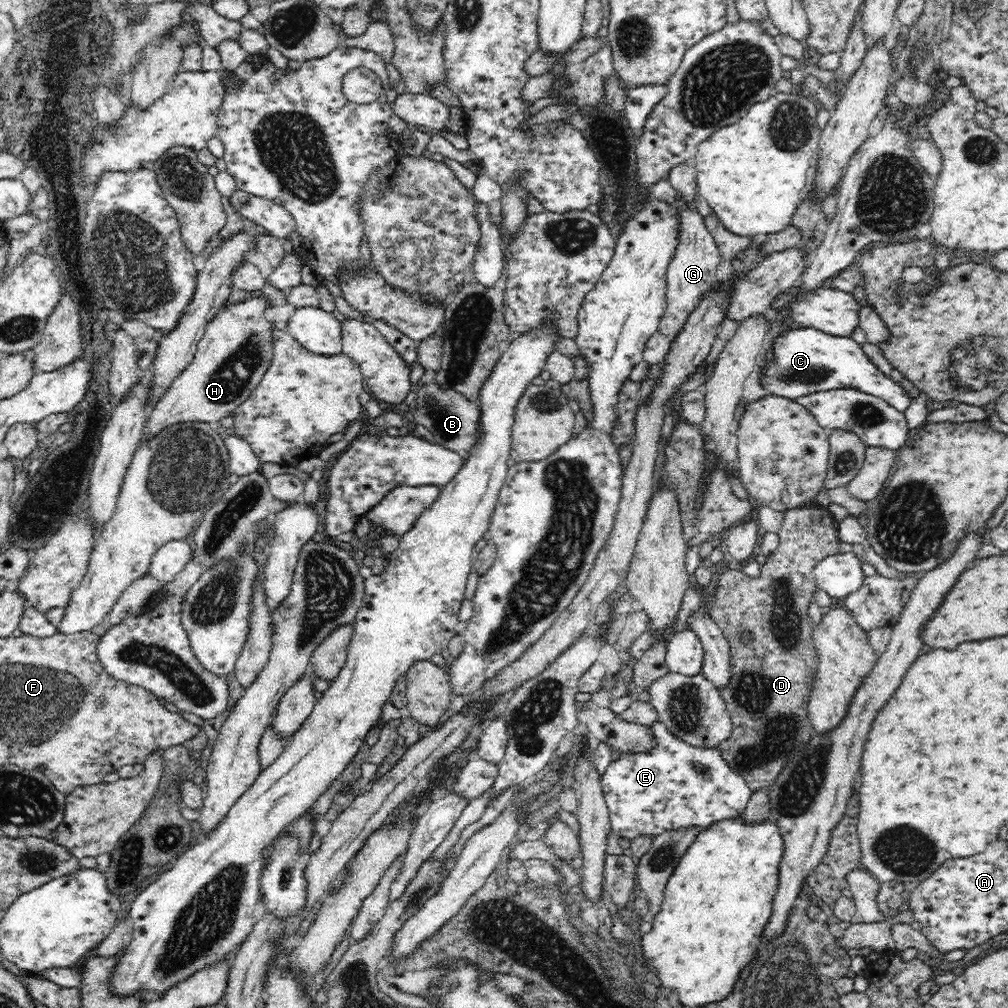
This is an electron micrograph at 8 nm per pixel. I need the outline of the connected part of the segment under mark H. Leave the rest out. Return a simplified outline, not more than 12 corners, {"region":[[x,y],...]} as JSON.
{"region":[[262,296],[222,306],[152,406],[150,437],[215,425],[262,382]]}

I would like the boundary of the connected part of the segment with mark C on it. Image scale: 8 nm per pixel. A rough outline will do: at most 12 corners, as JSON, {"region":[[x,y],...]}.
{"region":[[815,328],[772,339],[760,384],[795,400],[854,388],[900,412],[906,390],[850,337]]}

